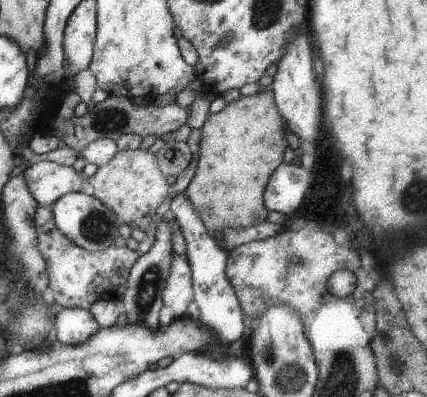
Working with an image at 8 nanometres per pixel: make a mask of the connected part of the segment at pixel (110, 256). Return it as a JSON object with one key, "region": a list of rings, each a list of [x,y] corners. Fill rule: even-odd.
{"region":[[[37,205],[33,213],[36,233],[36,249],[40,251],[46,263],[48,275],[49,297],[51,301],[63,308],[88,310],[96,300],[115,299],[122,297],[126,287],[126,278],[130,267],[138,259],[138,252],[124,247],[108,247],[104,251],[89,252],[78,247],[70,239],[66,239],[56,227],[50,213],[51,205]]]}

